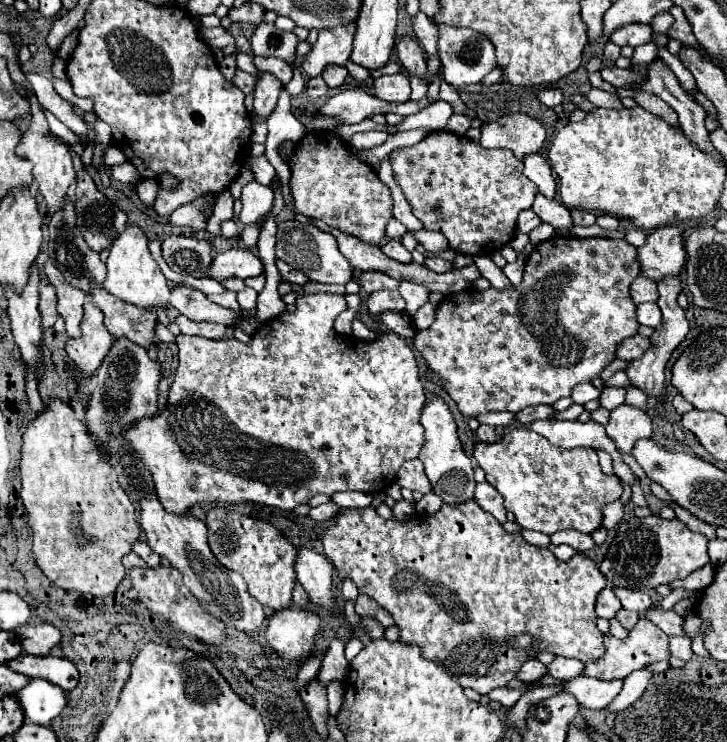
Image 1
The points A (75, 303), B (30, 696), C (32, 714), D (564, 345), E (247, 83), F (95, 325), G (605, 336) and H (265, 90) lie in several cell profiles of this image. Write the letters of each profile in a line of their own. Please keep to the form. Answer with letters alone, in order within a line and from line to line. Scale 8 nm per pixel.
A
B C
D G
E
F
H

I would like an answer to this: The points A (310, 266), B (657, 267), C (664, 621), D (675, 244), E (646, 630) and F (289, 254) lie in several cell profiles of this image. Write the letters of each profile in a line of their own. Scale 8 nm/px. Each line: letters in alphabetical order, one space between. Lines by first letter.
A F
B D
C
E

